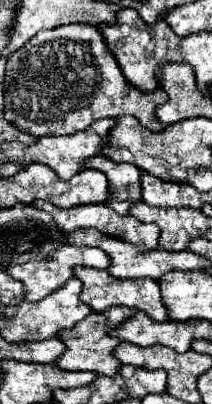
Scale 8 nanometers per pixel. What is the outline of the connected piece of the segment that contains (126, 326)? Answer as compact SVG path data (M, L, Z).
M136 311L134 317L116 327L110 335L116 335L118 339L134 343L138 347L166 345L178 353L188 351L194 341L192 333L184 327L184 323L174 323L174 321L154 323L154 319L142 315L142 311Z

